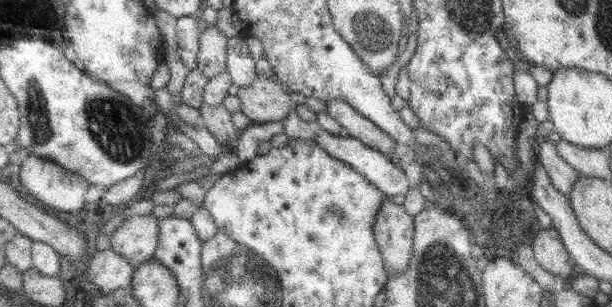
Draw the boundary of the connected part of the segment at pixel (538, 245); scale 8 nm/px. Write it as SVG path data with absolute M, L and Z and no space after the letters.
M552 225L546 229L539 229L531 246L536 266L558 281L572 278L576 269Z

